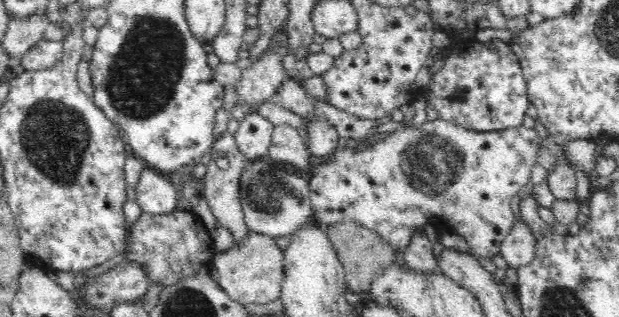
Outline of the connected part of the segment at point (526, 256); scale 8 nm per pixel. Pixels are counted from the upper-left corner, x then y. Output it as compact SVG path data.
M517 222L511 232L503 240L499 255L507 262L507 266L518 269L530 263L535 257L535 240L529 227Z

